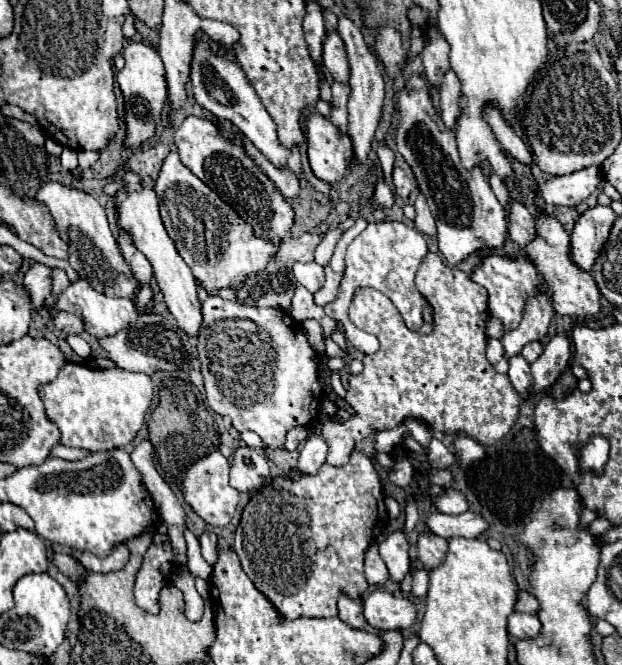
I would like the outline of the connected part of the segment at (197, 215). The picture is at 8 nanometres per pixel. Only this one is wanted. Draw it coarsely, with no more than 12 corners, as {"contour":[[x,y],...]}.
{"contour":[[165,158],[155,194],[207,294],[241,288],[279,244]]}

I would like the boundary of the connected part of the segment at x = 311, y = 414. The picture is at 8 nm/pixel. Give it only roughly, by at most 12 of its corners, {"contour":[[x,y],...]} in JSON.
{"contour":[[219,296],[197,350],[209,408],[283,448],[319,414],[319,356],[279,308]]}

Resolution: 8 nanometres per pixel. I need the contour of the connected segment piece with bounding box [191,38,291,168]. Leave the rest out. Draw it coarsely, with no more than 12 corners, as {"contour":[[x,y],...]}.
{"contour":[[195,44],[197,102],[231,120],[275,168],[291,148],[233,56]]}

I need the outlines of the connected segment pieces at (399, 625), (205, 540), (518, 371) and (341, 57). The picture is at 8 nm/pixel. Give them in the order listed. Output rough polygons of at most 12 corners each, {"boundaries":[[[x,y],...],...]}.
{"boundaries":[[[375,590],[363,614],[377,630],[407,630],[417,608],[407,596]],[[203,532],[201,554],[213,566],[217,562],[217,536]],[[515,354],[509,358],[509,378],[523,396],[531,384],[529,362]],[[337,32],[323,42],[323,66],[335,82],[349,82],[347,52]]]}

